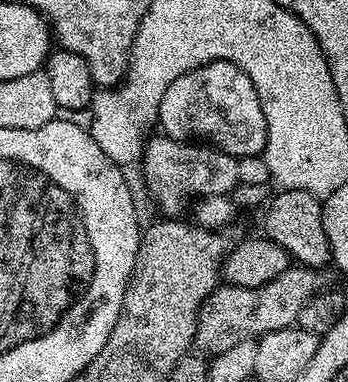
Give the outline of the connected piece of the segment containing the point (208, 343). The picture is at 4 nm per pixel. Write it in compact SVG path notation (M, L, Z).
M291 265L281 276L276 276L260 288L240 288L219 285L210 293L198 313L198 331L194 334L194 346L203 355L213 356L236 348L241 342L252 342L268 332L289 330L297 323L300 312L326 286L325 273L311 270L309 266Z

